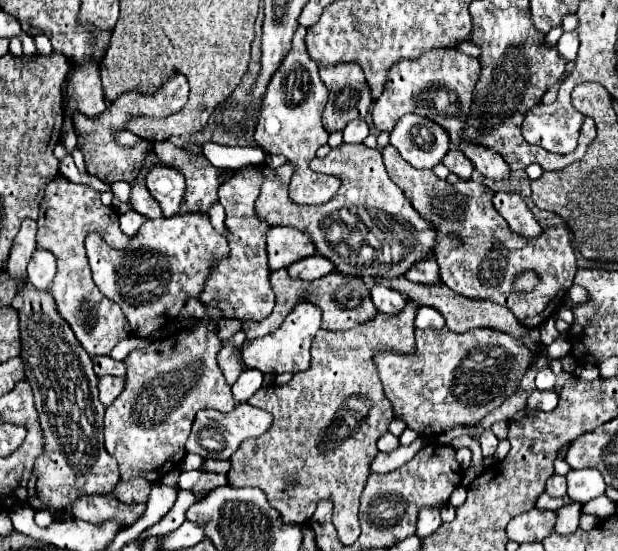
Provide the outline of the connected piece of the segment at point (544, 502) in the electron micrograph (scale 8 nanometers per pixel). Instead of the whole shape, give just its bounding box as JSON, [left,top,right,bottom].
[535,492,571,510]

